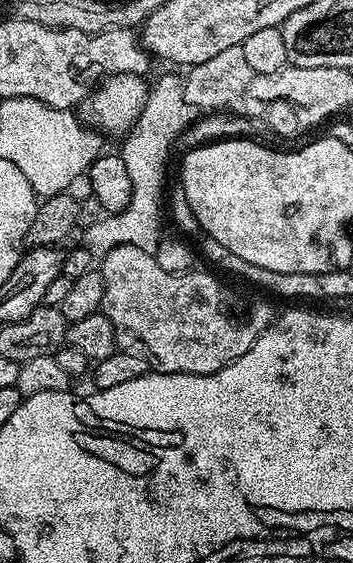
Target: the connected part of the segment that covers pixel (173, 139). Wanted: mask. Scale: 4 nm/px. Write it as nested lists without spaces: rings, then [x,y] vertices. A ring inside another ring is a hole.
[[[167,70],[159,81],[149,88],[147,101],[140,116],[122,138],[121,155],[125,167],[129,169],[129,178],[133,178],[133,198],[124,212],[108,214],[101,222],[83,228],[82,247],[87,248],[94,258],[109,254],[118,244],[137,244],[151,246],[160,239],[159,223],[163,216],[159,207],[163,204],[163,179],[167,176],[167,159],[171,156],[171,147],[180,143],[185,129],[191,127],[197,119],[197,110],[189,98],[185,98],[184,77],[178,71]]]

